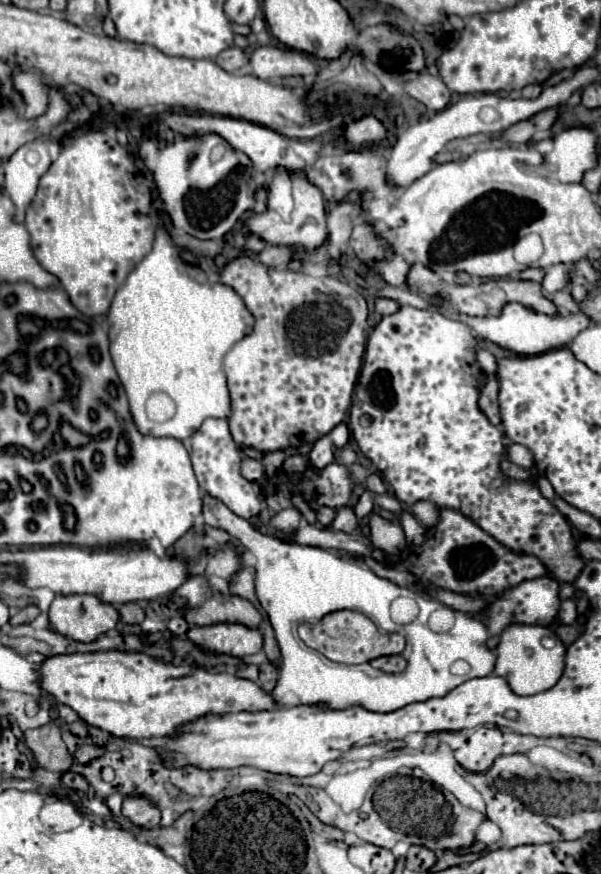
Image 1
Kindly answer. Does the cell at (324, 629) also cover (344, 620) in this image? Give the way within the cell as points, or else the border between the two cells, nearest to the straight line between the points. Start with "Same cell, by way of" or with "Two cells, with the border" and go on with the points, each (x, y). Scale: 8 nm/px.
Same cell, by way of (334, 620)

